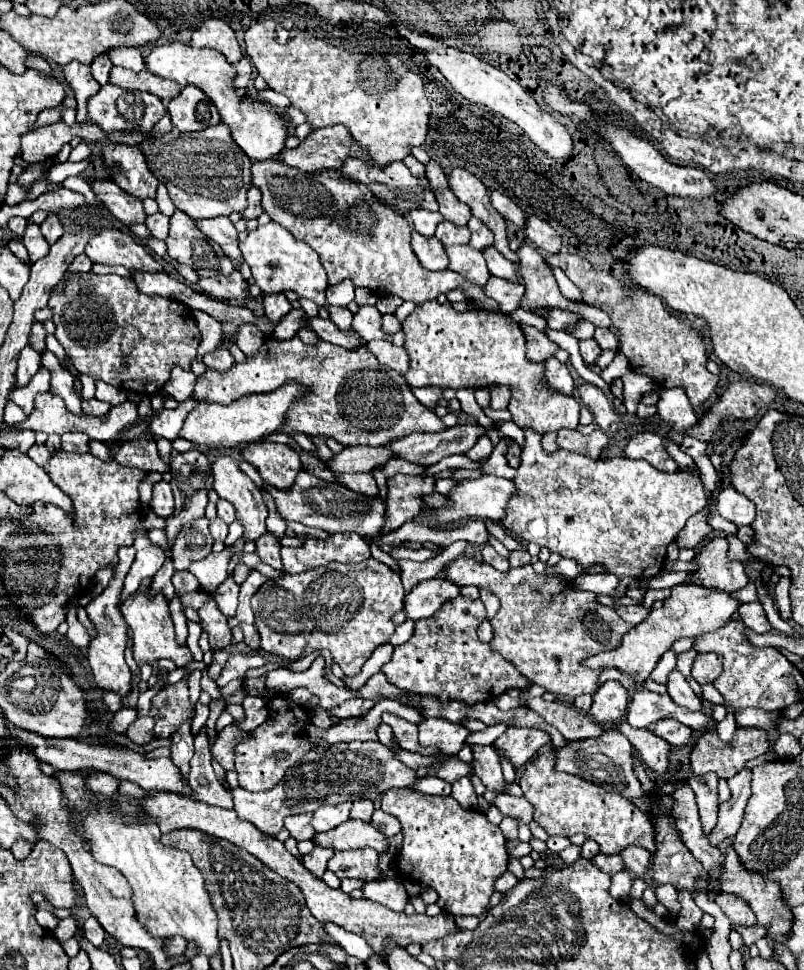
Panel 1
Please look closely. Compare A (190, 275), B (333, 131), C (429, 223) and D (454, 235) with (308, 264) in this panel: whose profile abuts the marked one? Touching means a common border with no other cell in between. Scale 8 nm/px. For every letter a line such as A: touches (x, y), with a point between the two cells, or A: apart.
A: apart
B: apart
C: apart
D: apart

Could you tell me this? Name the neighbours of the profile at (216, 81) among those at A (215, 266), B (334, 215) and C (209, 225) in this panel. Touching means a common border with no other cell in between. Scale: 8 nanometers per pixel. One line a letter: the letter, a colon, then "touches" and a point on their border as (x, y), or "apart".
A: apart
B: touches (263, 160)
C: apart

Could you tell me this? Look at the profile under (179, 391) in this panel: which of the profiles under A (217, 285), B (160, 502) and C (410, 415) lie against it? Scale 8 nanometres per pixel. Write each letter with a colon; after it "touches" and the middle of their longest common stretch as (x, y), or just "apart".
A: apart
B: apart
C: touches (194, 386)

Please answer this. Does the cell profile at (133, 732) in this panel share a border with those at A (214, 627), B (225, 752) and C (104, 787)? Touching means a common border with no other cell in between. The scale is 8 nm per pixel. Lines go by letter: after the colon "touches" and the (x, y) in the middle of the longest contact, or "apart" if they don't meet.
A: apart
B: apart
C: apart

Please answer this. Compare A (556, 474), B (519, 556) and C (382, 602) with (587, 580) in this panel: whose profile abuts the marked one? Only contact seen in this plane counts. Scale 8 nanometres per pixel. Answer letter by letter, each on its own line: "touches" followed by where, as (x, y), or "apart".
A: touches (613, 574)
B: apart
C: apart

